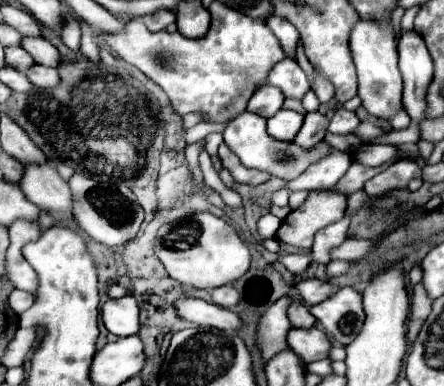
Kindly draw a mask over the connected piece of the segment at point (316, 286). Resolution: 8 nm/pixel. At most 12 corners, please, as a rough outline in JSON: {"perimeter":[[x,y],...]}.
{"perimeter":[[302,280],[294,292],[308,308],[336,294],[340,286],[322,280]]}

